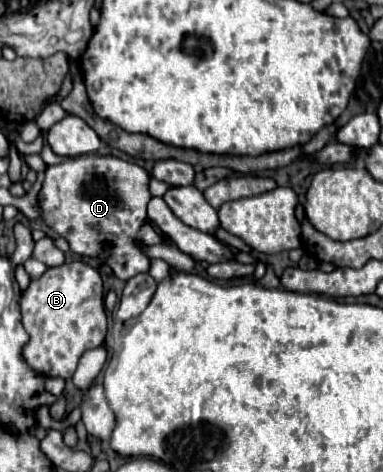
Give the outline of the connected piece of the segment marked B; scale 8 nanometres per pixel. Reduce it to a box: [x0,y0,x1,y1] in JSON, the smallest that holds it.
[20,261,106,379]

